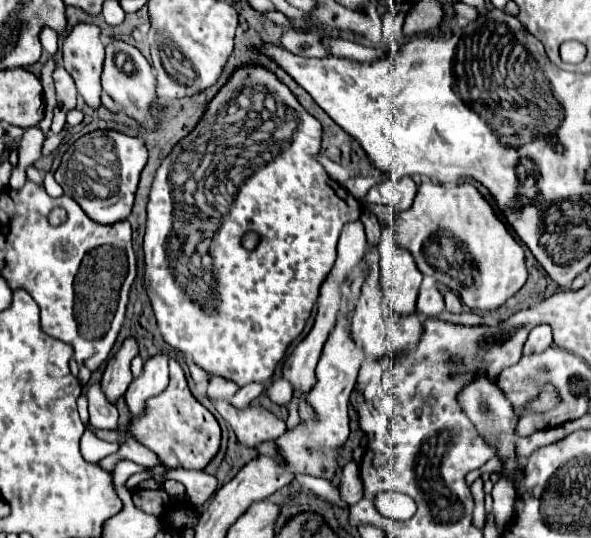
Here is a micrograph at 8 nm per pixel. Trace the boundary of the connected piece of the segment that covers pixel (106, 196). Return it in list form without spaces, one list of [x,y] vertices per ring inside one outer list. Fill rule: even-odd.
[[[96,130],[78,138],[62,156],[54,180],[64,188],[64,194],[74,198],[78,206],[98,224],[110,226],[130,216],[140,172],[148,152],[142,138],[132,138],[114,130]]]

